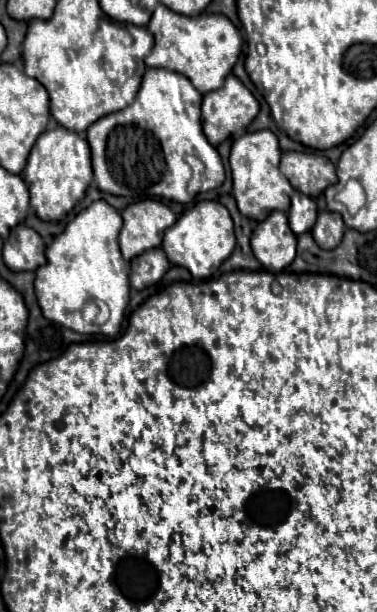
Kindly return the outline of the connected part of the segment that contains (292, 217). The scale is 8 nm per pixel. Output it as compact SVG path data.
M295 190L291 194L291 208L289 208L287 216L291 222L291 230L295 230L295 234L309 232L317 218L317 204L313 202L313 198Z

